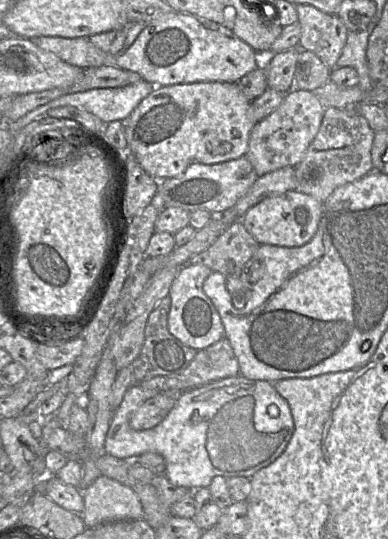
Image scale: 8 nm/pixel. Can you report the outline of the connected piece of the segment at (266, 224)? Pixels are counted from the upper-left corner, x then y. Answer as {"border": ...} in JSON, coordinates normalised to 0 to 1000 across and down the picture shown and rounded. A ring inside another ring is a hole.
{"border":[[[747,353],[678,369],[637,390],[621,410],[670,455],[773,458],[812,436],[830,397],[832,377],[773,354]]]}

